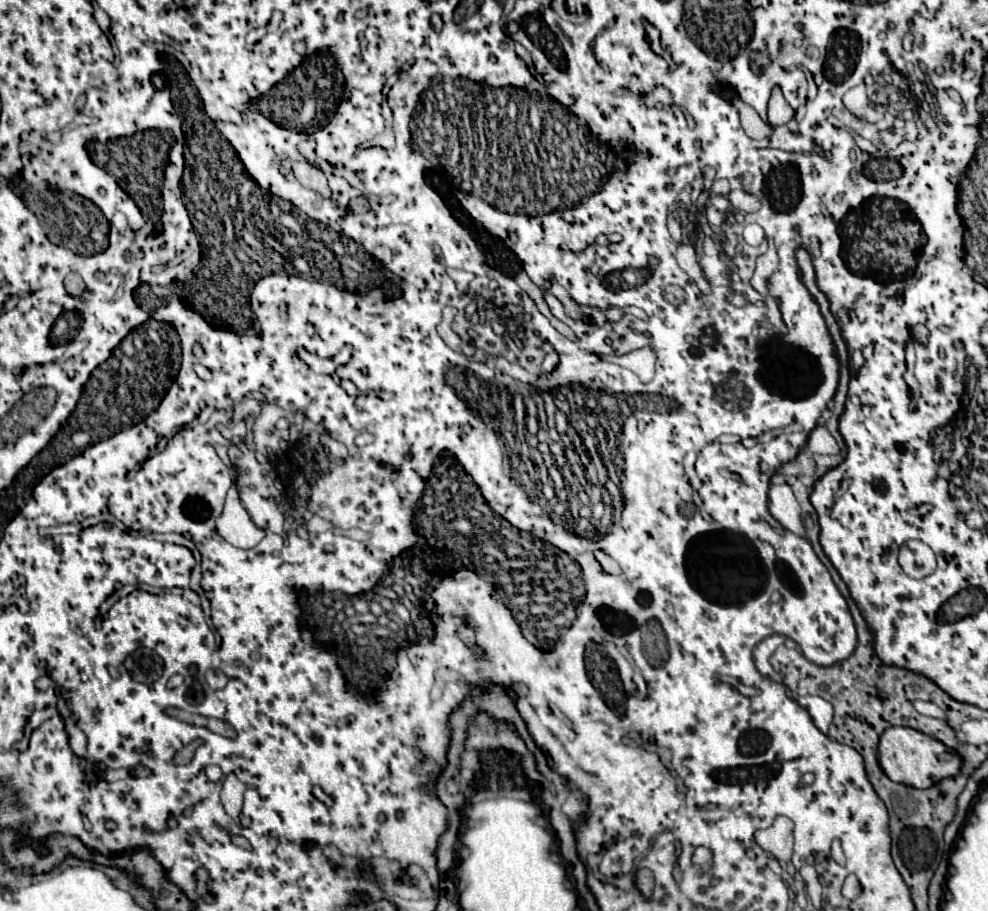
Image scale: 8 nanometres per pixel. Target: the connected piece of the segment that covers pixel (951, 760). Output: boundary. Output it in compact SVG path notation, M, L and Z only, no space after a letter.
M889 727L879 741L879 763L891 781L911 785L917 789L927 789L939 783L941 779L959 775L963 759L955 749L943 745L939 739L933 739L917 729Z

